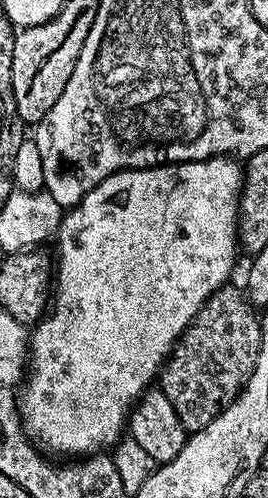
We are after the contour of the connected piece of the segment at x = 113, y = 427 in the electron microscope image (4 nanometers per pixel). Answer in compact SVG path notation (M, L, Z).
M231 156L206 158L200 162L169 162L140 170L118 170L117 173L110 174L108 178L101 180L97 188L90 190L80 200L78 206L64 217L62 233L71 234L75 230L75 242L79 246L63 246L59 250L59 258L57 254L57 277L53 282L53 309L34 323L30 331L29 369L25 375L27 391L21 394L21 401L17 406L28 438L32 443L37 444L40 451L51 456L56 456L55 454L90 456L114 447L119 441L128 425L129 415L135 403L158 379L163 363L170 358L172 348L178 344L179 337L187 330L187 325L195 319L197 312L201 312L209 295L214 294L222 286L228 285L230 278L227 277L235 266L239 195L243 188L243 176L244 171L240 163Z

